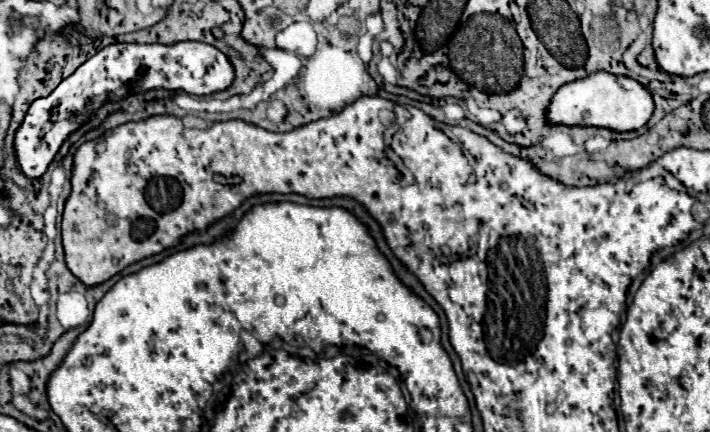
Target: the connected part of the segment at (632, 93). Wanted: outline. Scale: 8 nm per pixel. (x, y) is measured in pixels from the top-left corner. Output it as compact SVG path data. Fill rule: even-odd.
M598 71L588 79L578 79L560 87L546 109L546 123L566 127L604 127L624 133L644 127L652 117L652 111L652 97L644 91L644 87L640 87L640 83Z

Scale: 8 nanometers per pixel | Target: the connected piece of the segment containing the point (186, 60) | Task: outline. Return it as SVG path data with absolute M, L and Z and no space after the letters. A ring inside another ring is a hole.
M182 41L174 45L128 45L112 43L84 61L70 77L48 95L32 101L22 125L14 135L16 161L28 179L40 179L54 161L62 143L78 131L90 115L104 105L104 101L118 89L126 93L146 93L152 89L186 91L190 95L212 95L224 91L234 81L234 67L230 59L208 43Z

